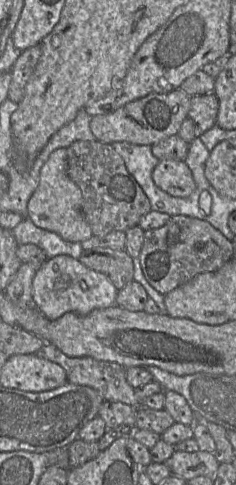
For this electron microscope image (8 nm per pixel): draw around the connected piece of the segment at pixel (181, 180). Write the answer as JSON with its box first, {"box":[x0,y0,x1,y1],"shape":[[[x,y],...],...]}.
{"box":[152,160,196,197],"shape":[[[160,160],[152,172],[152,179],[158,188],[173,197],[188,197],[196,189],[190,168],[180,160]]]}

